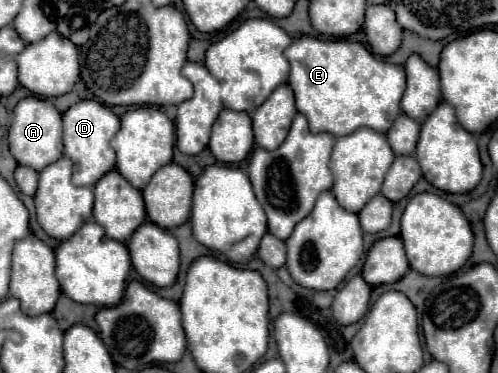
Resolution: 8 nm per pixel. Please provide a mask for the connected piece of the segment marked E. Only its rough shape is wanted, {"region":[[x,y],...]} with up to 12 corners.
{"region":[[302,35],[288,85],[312,133],[386,133],[402,65]]}

